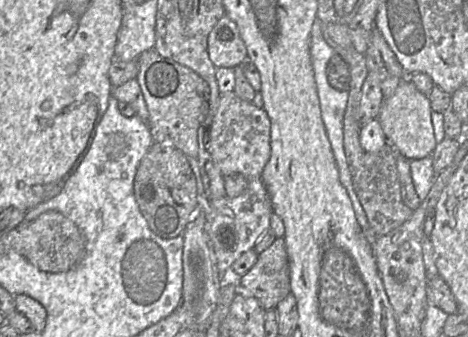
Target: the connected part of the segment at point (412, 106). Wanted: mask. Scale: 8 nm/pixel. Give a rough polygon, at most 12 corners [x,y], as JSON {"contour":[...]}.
{"contour":[[409,77],[377,117],[387,142],[416,160],[437,146],[428,96]]}

